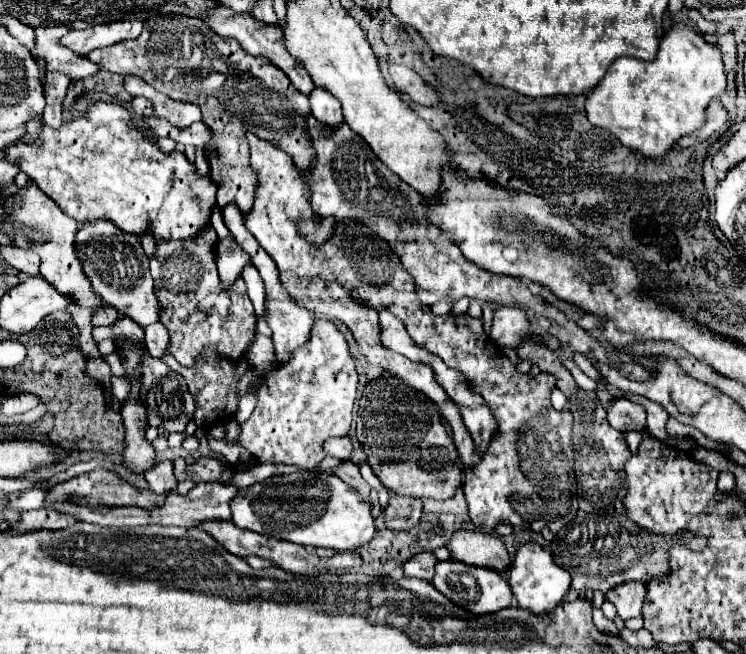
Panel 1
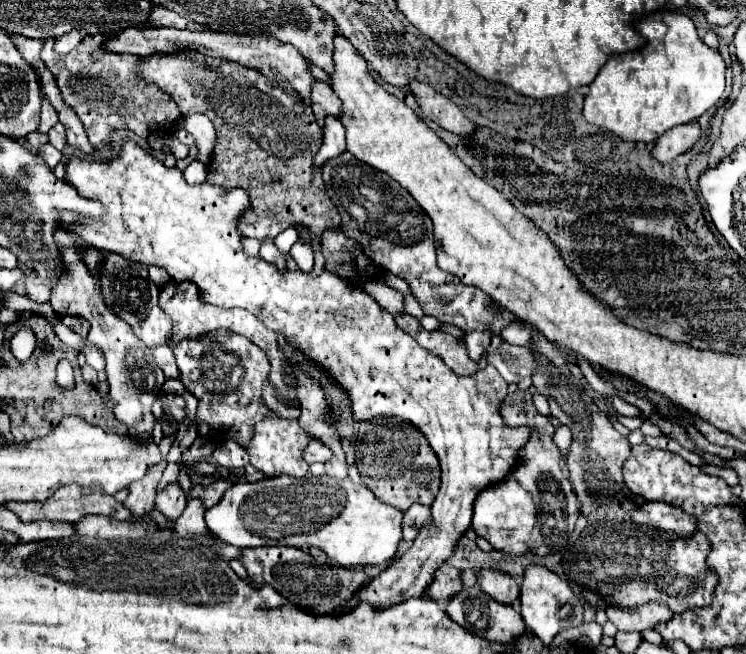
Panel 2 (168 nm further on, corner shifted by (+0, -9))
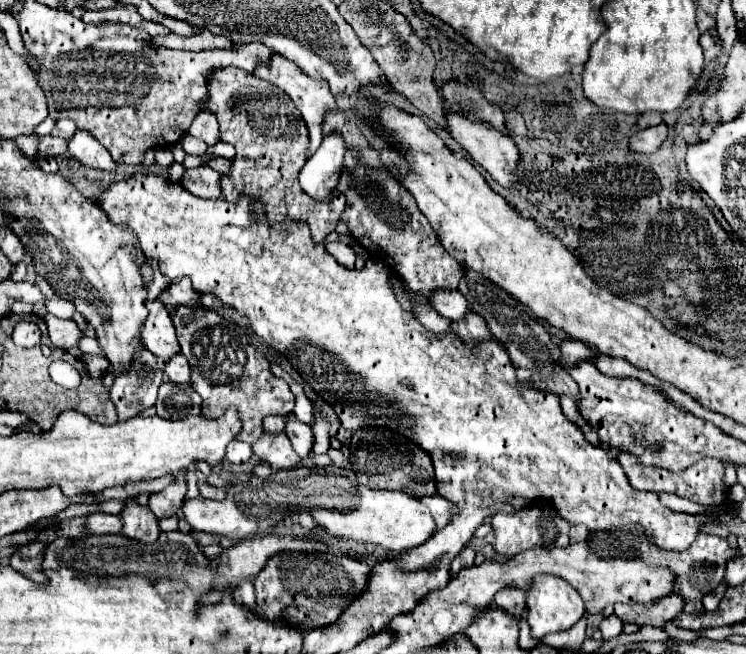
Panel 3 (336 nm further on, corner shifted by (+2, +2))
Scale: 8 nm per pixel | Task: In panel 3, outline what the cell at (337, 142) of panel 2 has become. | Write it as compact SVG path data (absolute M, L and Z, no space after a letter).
M330 133L324 137L322 145L306 161L300 171L300 187L304 193L314 197L316 201L330 201L332 193L338 185L338 177L344 167L344 151L342 137L338 133Z

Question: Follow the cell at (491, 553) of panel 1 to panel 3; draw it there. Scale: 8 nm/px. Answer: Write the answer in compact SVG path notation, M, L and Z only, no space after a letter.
M506 587L502 591L496 593L494 603L500 609L506 609L510 615L514 617L522 617L524 609L526 609L526 591L524 589L514 589L514 587Z

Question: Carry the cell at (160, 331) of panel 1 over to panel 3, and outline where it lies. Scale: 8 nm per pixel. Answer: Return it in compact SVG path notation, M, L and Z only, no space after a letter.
M174 355L166 367L164 367L164 373L168 375L170 381L174 383L190 383L190 367L188 367L188 361L184 355Z

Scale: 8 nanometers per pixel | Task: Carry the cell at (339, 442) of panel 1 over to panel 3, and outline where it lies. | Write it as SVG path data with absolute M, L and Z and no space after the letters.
M290 413L288 421L286 421L286 435L288 435L288 439L292 441L292 447L294 447L294 451L296 451L300 457L310 455L312 445L314 445L312 429L310 429L306 423L298 421L298 419L294 417L294 413Z

